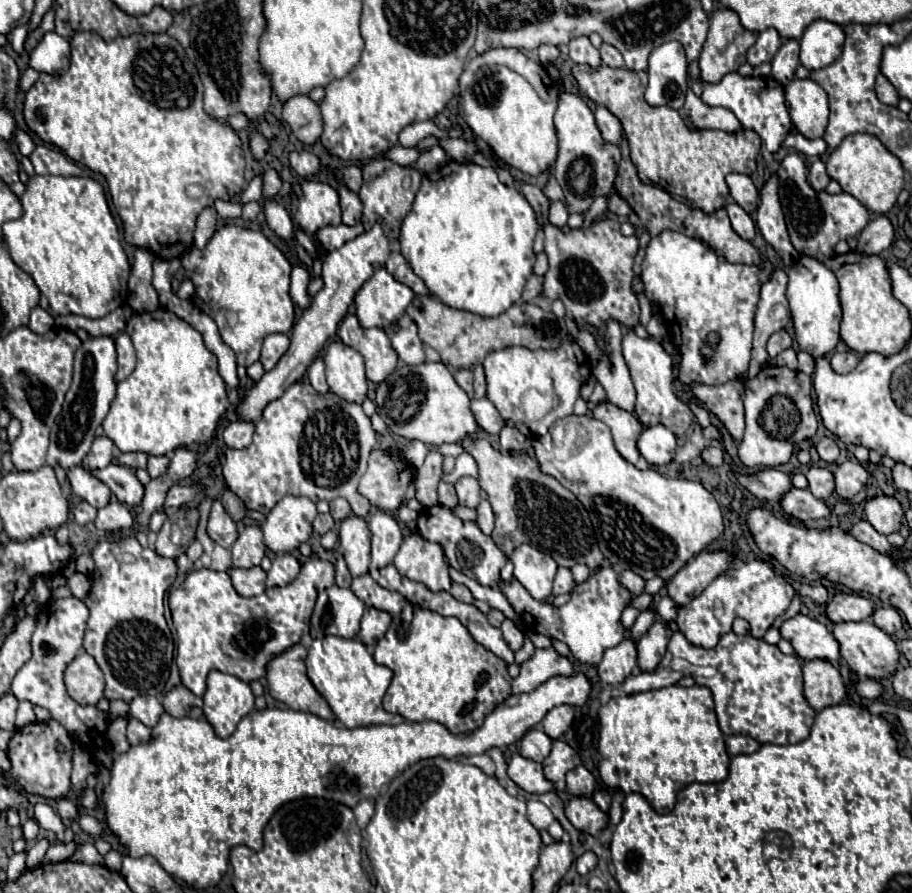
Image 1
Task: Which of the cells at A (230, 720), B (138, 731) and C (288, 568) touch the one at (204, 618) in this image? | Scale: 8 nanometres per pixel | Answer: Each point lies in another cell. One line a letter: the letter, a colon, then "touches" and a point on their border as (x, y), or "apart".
A: touches (226, 673)
B: apart
C: touches (296, 576)

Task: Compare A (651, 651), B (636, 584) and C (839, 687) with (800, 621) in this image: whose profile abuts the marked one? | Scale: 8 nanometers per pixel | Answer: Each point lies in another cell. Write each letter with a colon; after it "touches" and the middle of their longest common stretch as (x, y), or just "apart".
A: apart
B: apart
C: touches (822, 659)

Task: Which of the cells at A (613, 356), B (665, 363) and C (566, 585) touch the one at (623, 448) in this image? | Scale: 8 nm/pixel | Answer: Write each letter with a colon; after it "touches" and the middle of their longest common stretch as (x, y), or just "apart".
A: touches (619, 407)
B: touches (639, 419)
C: apart

